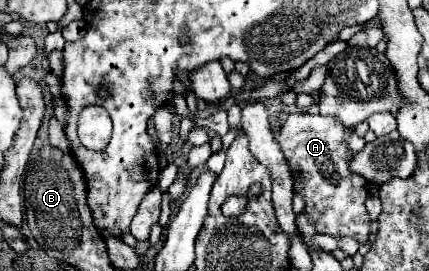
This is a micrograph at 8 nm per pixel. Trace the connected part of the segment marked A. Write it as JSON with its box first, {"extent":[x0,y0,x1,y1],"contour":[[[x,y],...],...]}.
{"extent":[277,114,369,244],"contour":[[[289,114],[279,130],[277,142],[291,166],[295,176],[295,194],[305,200],[305,212],[315,220],[315,230],[319,234],[329,234],[333,238],[351,236],[359,244],[369,238],[369,212],[365,208],[367,180],[363,176],[349,172],[351,150],[347,138],[351,128],[339,124],[333,116],[307,116]]]}

